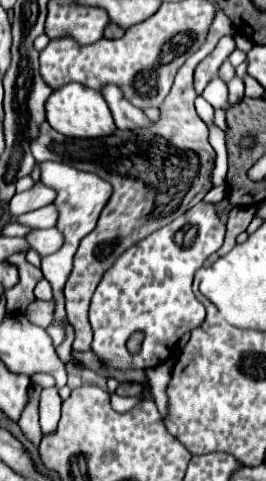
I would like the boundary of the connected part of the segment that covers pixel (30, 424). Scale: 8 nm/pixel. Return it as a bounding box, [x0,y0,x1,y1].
[19,385,41,443]

